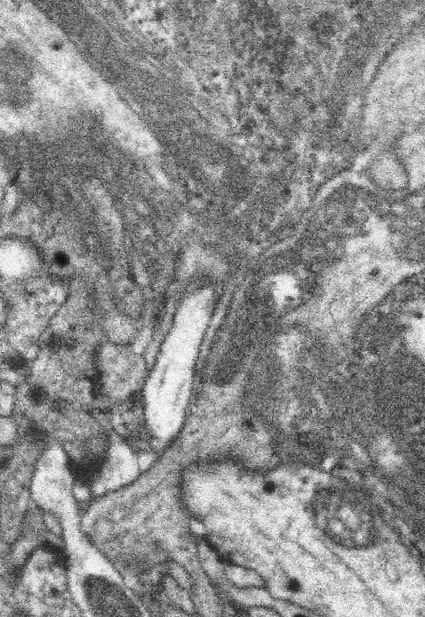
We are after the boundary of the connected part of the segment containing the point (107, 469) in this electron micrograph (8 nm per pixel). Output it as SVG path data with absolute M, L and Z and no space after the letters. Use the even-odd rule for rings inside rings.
M96 404L89 411L109 437L109 444L102 464L86 482L91 491L91 500L87 504L78 501L78 511L82 514L95 498L133 483L141 475L136 451L112 429L107 413L101 412Z

